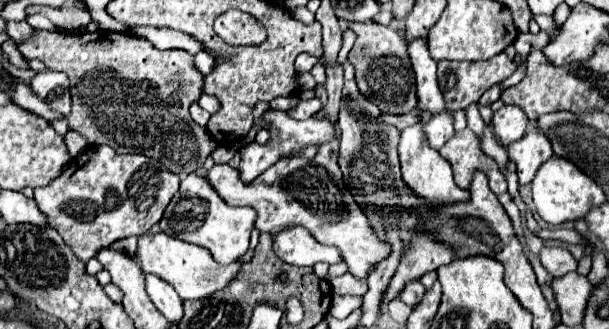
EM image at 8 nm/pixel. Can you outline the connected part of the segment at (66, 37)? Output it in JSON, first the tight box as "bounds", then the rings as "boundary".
{"bounds":[18,30,218,174],"boundary":[[[38,30],[38,36],[32,38],[32,40],[26,40],[22,44],[18,44],[18,50],[22,52],[24,58],[32,60],[32,58],[38,58],[46,64],[46,68],[50,70],[60,70],[64,74],[68,74],[70,78],[70,92],[72,92],[72,112],[68,116],[68,122],[70,122],[70,130],[76,130],[80,132],[88,144],[108,144],[112,146],[118,154],[144,154],[148,158],[154,158],[158,162],[162,162],[168,170],[172,170],[174,174],[190,174],[190,172],[196,172],[204,160],[212,154],[212,150],[218,146],[212,136],[208,134],[206,128],[198,126],[190,114],[188,114],[188,108],[192,102],[196,102],[204,90],[204,76],[200,74],[200,70],[194,66],[194,56],[186,50],[158,50],[152,46],[150,40],[146,38],[138,38],[138,36],[132,36],[132,34],[126,34],[126,32],[108,32],[108,30],[98,30],[98,32],[92,32],[92,34],[66,34],[66,32],[46,32],[46,30]]]}

